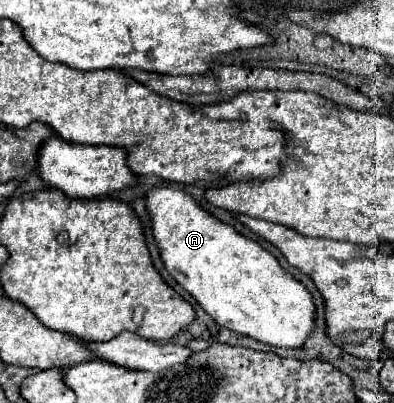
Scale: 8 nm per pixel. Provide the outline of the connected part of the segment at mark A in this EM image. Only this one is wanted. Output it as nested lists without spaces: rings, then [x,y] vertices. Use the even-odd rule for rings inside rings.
[[[161,185],[147,193],[147,211],[153,221],[153,235],[161,251],[161,259],[171,277],[191,293],[197,303],[223,327],[253,337],[261,343],[285,349],[299,349],[315,329],[315,303],[307,287],[285,271],[279,261],[265,251],[257,241],[243,237],[231,225],[221,223],[211,213],[203,211],[191,195],[173,185]]]

